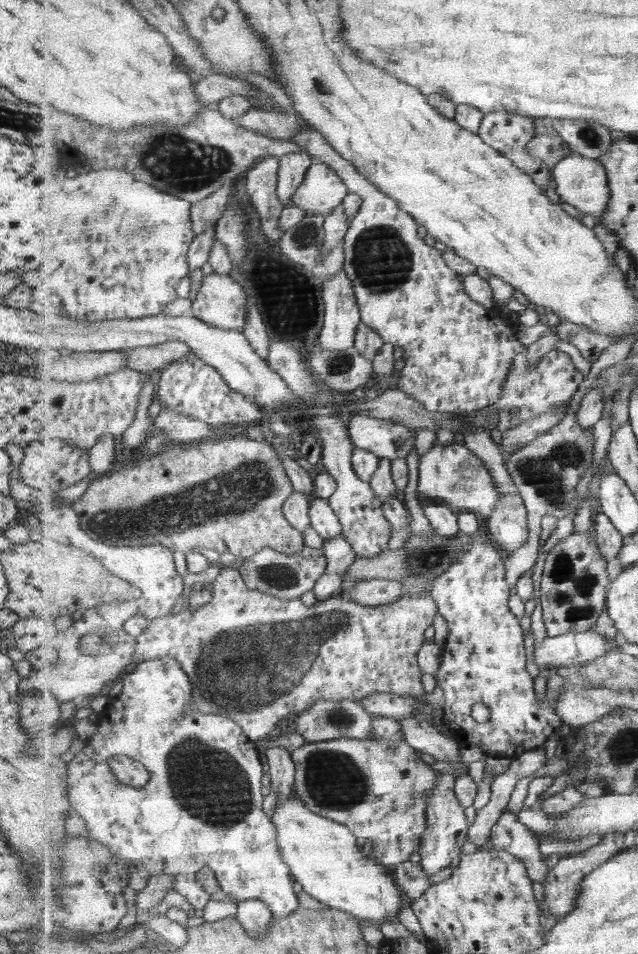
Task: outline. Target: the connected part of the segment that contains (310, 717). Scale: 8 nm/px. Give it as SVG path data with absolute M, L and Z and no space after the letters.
M321 700L309 706L305 713L297 715L295 728L305 736L307 743L325 742L334 739L351 738L360 740L375 739L373 722L376 717L371 715L359 700Z

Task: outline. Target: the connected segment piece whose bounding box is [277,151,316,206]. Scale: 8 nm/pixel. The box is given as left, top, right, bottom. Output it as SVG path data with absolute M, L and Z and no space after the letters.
M307 151L289 153L280 157L278 189L280 199L286 206L291 204L292 196L305 180L308 170L316 162Z

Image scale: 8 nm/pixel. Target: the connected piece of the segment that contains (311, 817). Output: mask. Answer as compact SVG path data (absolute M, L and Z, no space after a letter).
M298 796L277 803L272 814L285 863L302 890L326 906L353 913L379 927L385 918L393 918L406 899L395 883L389 867L365 857L357 844L357 835L345 823L317 814Z

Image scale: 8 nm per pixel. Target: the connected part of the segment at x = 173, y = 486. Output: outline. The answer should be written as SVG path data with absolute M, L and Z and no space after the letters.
M235 430L232 437L223 437L219 432L218 437L210 441L187 446L177 444L161 453L144 451L142 455L127 456L121 467L113 467L106 474L93 476L84 494L69 503L80 516L85 530L91 528L91 520L97 512L129 510L147 504L147 542L164 544L185 554L196 550L196 547L204 547L219 554L232 553L238 562L261 553L264 548L296 555L306 546L303 533L284 516L284 502L294 491L280 456L280 450L273 448L269 441L251 440L247 436L235 434Z

